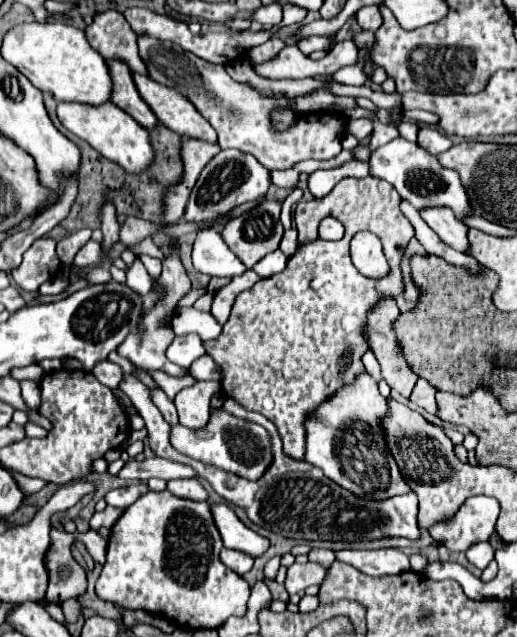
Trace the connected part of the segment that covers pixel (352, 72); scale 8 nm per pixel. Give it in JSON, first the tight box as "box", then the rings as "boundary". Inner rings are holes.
{"box":[333,49,367,86],"boundary":[[[361,49],[358,52],[358,62],[352,66],[343,67],[339,69],[334,75],[333,79],[339,79],[341,83],[349,83],[352,86],[364,85],[367,77],[363,71],[364,67],[364,56],[366,49]]]}

